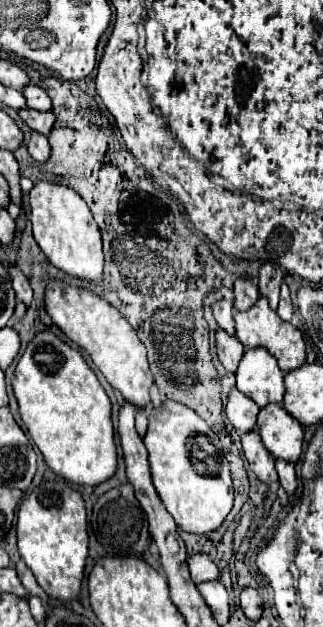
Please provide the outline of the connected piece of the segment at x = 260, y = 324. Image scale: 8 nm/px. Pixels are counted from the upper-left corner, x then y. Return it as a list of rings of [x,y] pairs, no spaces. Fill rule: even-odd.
[[[260,297],[248,311],[236,311],[234,321],[236,321],[236,337],[240,339],[240,343],[246,347],[266,347],[276,357],[278,367],[284,373],[298,369],[306,361],[306,347],[302,341],[302,333],[288,321],[280,319],[278,313],[270,309],[266,297]]]

